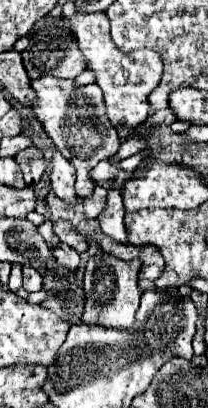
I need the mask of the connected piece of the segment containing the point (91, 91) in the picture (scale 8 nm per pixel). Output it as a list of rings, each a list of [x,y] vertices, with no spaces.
[[[43,75],[33,83],[37,91],[37,117],[41,119],[47,135],[53,139],[55,147],[71,161],[77,169],[77,195],[87,199],[93,193],[93,183],[89,179],[89,169],[99,161],[109,159],[113,151],[119,149],[119,135],[109,127],[109,119],[105,119],[105,107],[101,103],[101,89],[91,83],[85,87],[77,87],[71,79],[57,79],[51,75]]]

